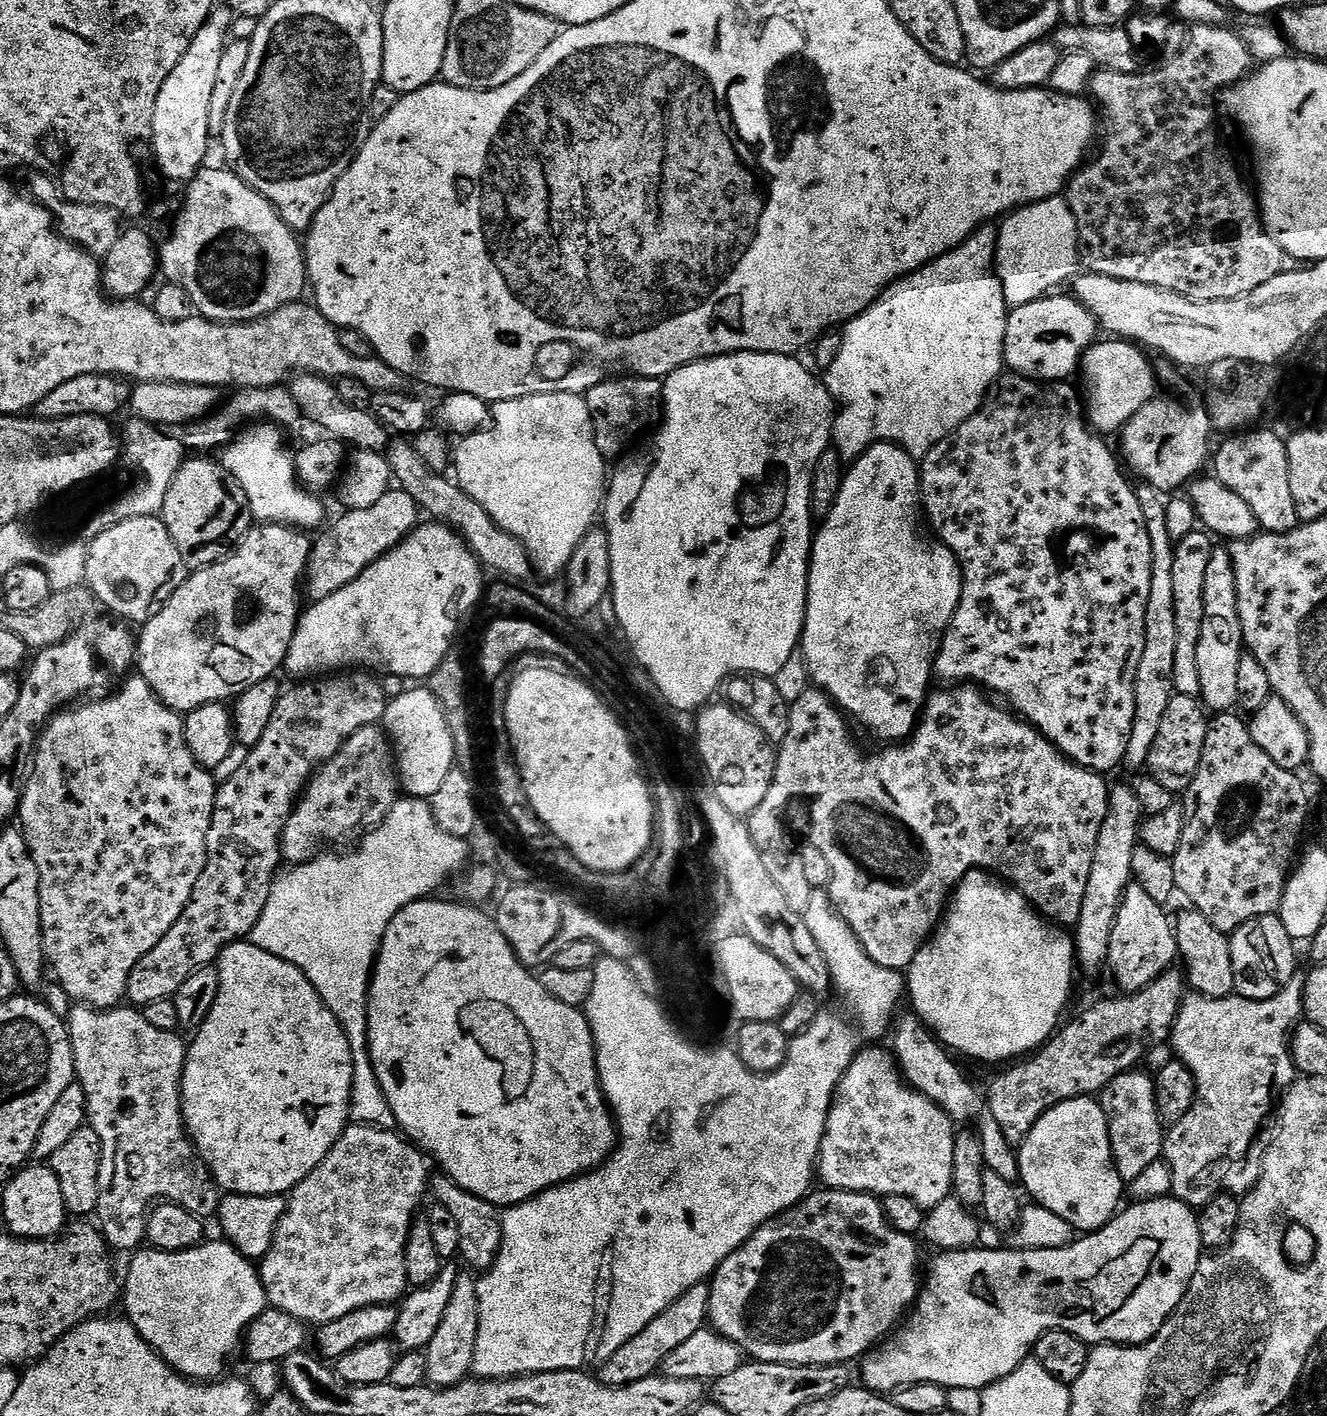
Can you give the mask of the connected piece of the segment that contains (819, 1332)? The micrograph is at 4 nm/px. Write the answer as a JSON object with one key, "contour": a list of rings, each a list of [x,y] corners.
{"contour":[[[829,1188],[827,1190],[809,1191],[808,1195],[800,1201],[794,1208],[788,1209],[783,1216],[776,1217],[775,1220],[769,1220],[767,1224],[763,1224],[758,1231],[756,1231],[751,1238],[744,1243],[738,1250],[734,1250],[734,1254],[727,1256],[715,1270],[714,1275],[710,1280],[710,1310],[708,1311],[708,1318],[711,1327],[720,1335],[725,1336],[730,1342],[734,1342],[741,1350],[745,1357],[752,1360],[761,1360],[762,1362],[778,1362],[779,1364],[801,1364],[802,1366],[826,1366],[827,1364],[847,1364],[851,1365],[852,1360],[859,1361],[873,1346],[879,1345],[905,1319],[906,1313],[915,1305],[916,1298],[920,1294],[922,1287],[922,1264],[920,1268],[920,1252],[916,1249],[917,1241],[911,1236],[902,1234],[898,1230],[894,1230],[890,1226],[890,1222],[884,1213],[883,1203],[877,1197],[866,1192],[843,1192],[841,1188]]]}

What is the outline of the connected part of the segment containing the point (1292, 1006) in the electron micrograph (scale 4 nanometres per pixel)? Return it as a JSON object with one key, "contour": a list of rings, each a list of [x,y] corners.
{"contour":[[[1297,974],[1277,996],[1265,1000],[1247,1000],[1235,994],[1222,998],[1188,994],[1180,1004],[1170,1044],[1178,1059],[1194,1074],[1196,1101],[1186,1118],[1167,1129],[1162,1159],[1172,1172],[1171,1195],[1194,1210],[1205,1208],[1221,1194],[1243,1197],[1258,1182],[1262,1164],[1252,1157],[1252,1143],[1264,1119],[1271,1112],[1273,1115],[1274,1101],[1283,1097],[1298,1079],[1292,1061],[1290,1033],[1304,1016],[1304,981],[1305,977]]]}

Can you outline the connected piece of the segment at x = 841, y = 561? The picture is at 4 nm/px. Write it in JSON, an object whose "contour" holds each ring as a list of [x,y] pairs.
{"contour":[[[872,444],[845,471],[844,481],[838,490],[838,498],[827,509],[828,517],[824,525],[815,529],[812,538],[812,557],[808,560],[808,605],[804,619],[804,633],[800,636],[799,655],[805,667],[808,668],[809,681],[821,692],[834,701],[841,712],[847,714],[853,721],[857,720],[866,731],[880,742],[903,742],[912,735],[920,719],[926,697],[929,695],[928,683],[934,680],[934,665],[936,651],[940,649],[940,639],[950,626],[954,614],[960,605],[964,579],[960,569],[960,560],[944,545],[931,535],[920,533],[922,524],[922,505],[920,502],[920,470],[918,460],[911,457],[906,449],[897,444]]]}

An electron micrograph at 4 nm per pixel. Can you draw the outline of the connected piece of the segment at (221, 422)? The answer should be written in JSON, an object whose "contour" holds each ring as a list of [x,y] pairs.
{"contour":[[[284,386],[274,388],[246,388],[239,389],[228,402],[227,400],[210,414],[187,424],[178,424],[165,429],[165,434],[180,442],[192,452],[208,452],[210,448],[222,448],[230,444],[235,434],[244,426],[244,420],[256,422],[258,418],[268,418],[279,427],[292,426],[301,421],[300,408],[294,402],[291,391]]]}

